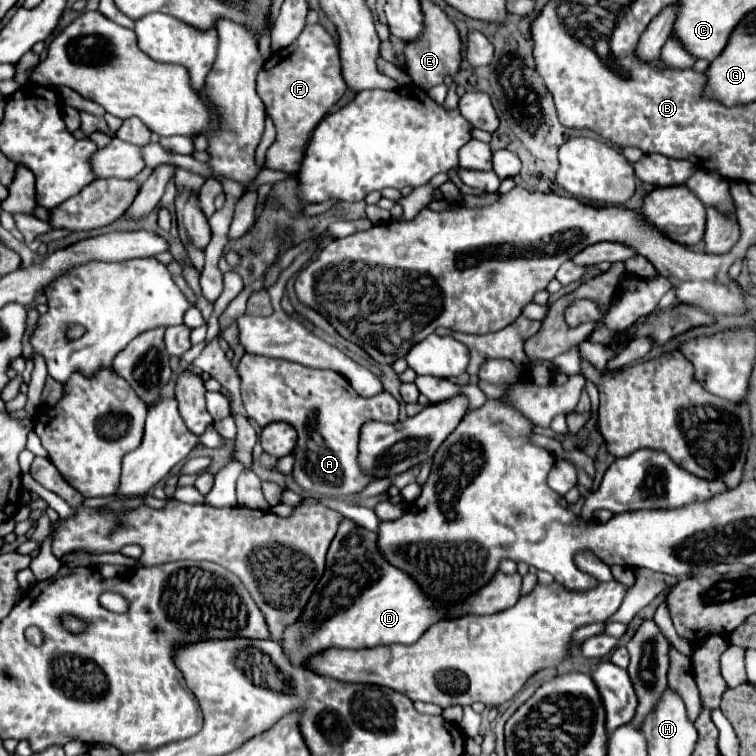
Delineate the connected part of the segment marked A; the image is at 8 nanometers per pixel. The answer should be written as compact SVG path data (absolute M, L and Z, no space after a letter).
M244 354L238 366L248 416L260 426L282 420L296 428L298 446L292 452L296 458L292 478L300 488L322 496L352 496L370 482L358 468L358 434L366 420L398 422L400 404L392 394L362 398L350 390L350 384L338 372L312 370L258 354Z

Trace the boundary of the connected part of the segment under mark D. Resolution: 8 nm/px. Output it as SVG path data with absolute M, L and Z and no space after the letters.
M344 520L338 528L336 538L330 544L328 558L326 558L326 570L322 578L318 580L318 586L314 588L314 594L310 596L304 614L292 624L286 626L280 646L296 668L306 668L306 660L310 656L318 656L330 648L376 648L380 644L412 644L416 642L434 622L442 620L446 614L438 610L438 606L422 594L418 584L404 574L402 570L390 566L376 548L376 534L360 528L352 520Z

